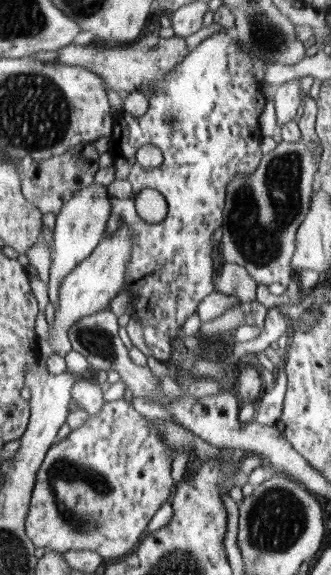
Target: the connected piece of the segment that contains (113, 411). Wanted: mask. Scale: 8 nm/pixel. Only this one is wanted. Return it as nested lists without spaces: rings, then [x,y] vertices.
[[[114,400],[114,402],[105,402],[99,414],[90,415],[80,427],[72,429],[68,437],[62,440],[56,440],[49,446],[50,450],[46,453],[40,470],[36,475],[36,484],[34,485],[33,494],[31,496],[31,504],[26,515],[25,531],[28,537],[32,539],[35,547],[43,548],[47,551],[54,551],[64,554],[70,551],[90,550],[96,554],[100,554],[103,559],[111,559],[116,556],[121,557],[123,554],[130,554],[136,549],[140,540],[146,532],[146,526],[152,520],[156,510],[161,504],[170,500],[172,496],[172,488],[175,488],[176,483],[172,480],[172,460],[175,457],[175,452],[172,447],[166,445],[166,441],[162,439],[162,435],[158,433],[158,429],[154,427],[154,423],[146,419],[140,412],[137,412],[131,404],[126,400]]]

